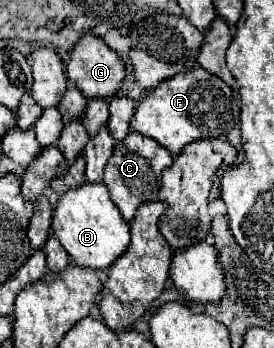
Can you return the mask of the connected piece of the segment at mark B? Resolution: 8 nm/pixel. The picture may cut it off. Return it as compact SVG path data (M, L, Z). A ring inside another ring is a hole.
M83 183L81 187L65 191L57 201L51 227L65 251L81 267L105 269L129 245L129 223L121 217L115 203L111 203L109 191L103 183Z

